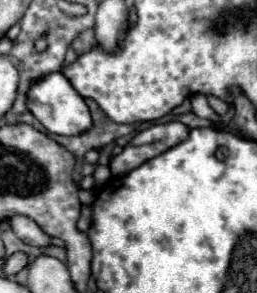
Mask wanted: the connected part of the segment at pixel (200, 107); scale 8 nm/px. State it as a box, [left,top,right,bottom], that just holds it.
[190,94,222,124]

